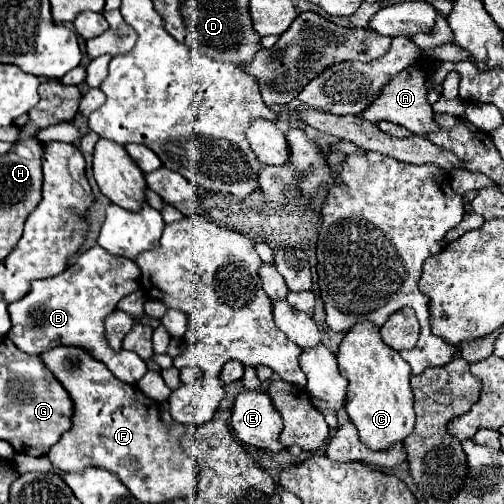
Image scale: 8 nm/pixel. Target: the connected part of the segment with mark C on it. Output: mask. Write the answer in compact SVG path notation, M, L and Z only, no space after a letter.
M362 322L346 332L338 352L338 368L348 380L346 412L358 428L360 442L370 450L388 450L394 444L402 444L416 422L408 362L382 342L374 324Z

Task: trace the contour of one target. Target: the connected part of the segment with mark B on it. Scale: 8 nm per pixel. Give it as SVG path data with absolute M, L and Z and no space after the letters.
M92 246L82 252L78 260L66 268L66 272L36 280L30 284L30 292L8 304L12 328L8 338L26 354L44 354L56 346L78 346L88 350L96 360L100 360L116 378L126 384L136 384L146 374L146 364L128 350L110 350L104 330L104 318L116 310L116 304L130 292L140 288L140 268L126 258L108 254L100 246Z

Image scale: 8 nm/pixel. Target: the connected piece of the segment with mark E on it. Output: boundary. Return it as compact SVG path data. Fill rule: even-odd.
M266 392L238 394L232 406L230 428L244 444L262 448L266 452L280 452L284 448L278 442L282 418Z

